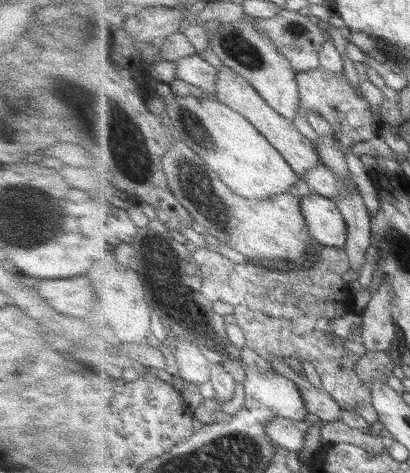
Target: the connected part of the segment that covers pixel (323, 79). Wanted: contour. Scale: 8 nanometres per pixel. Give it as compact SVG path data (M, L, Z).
M319 67L308 72L299 72L298 80L304 111L314 110L329 120L337 132L337 140L347 148L365 140L380 138L383 123L382 120L374 120L374 113L379 112L379 108L371 106L360 88L354 88L345 74L338 76L332 70Z

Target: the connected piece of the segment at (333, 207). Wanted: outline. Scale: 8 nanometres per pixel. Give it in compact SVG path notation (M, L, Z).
M312 193L302 197L310 233L319 246L345 248L349 239L349 225L334 199Z

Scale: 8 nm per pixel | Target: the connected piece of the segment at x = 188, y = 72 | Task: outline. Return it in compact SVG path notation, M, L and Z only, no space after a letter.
M187 56L177 63L178 79L198 86L208 93L216 93L220 70L207 62L203 56Z

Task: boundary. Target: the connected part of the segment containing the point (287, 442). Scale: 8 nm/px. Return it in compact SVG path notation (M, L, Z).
M274 417L268 421L266 432L279 447L298 454L306 446L306 433L312 424L286 417Z

